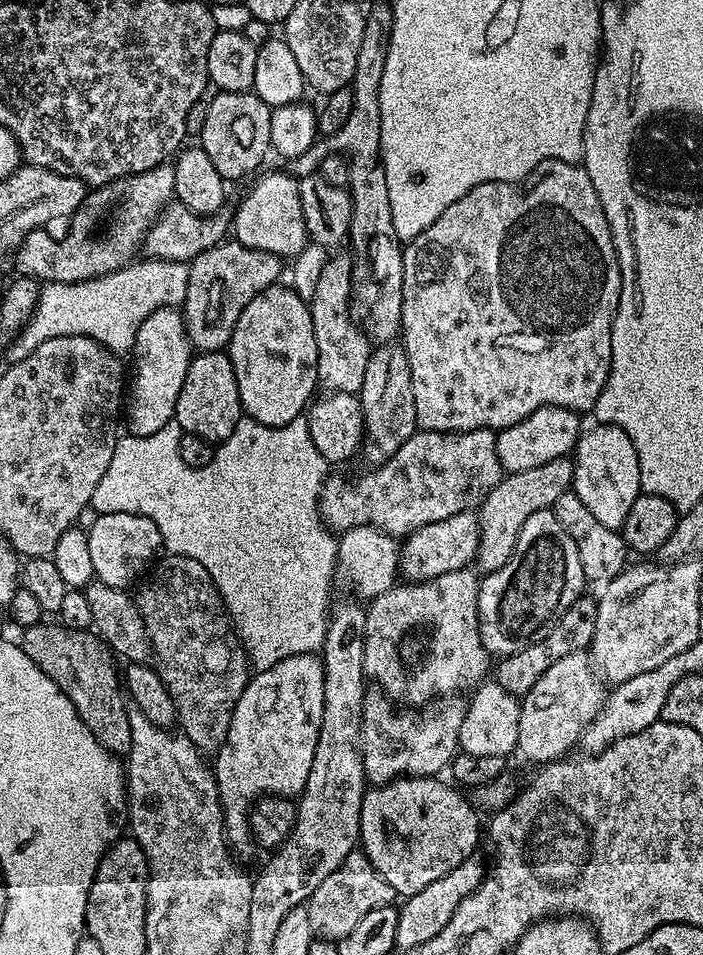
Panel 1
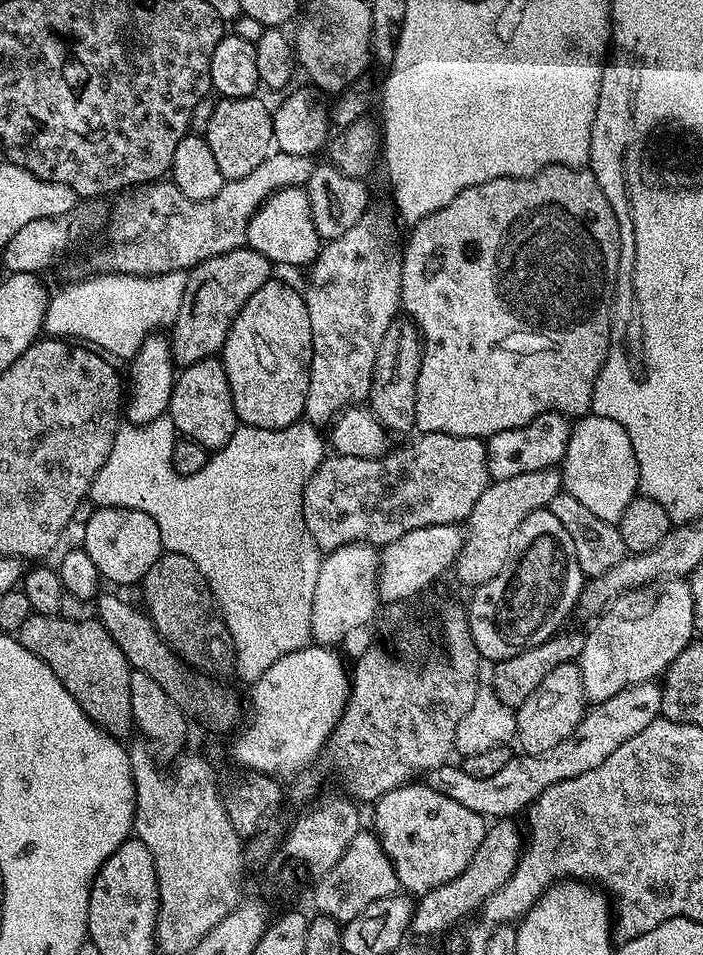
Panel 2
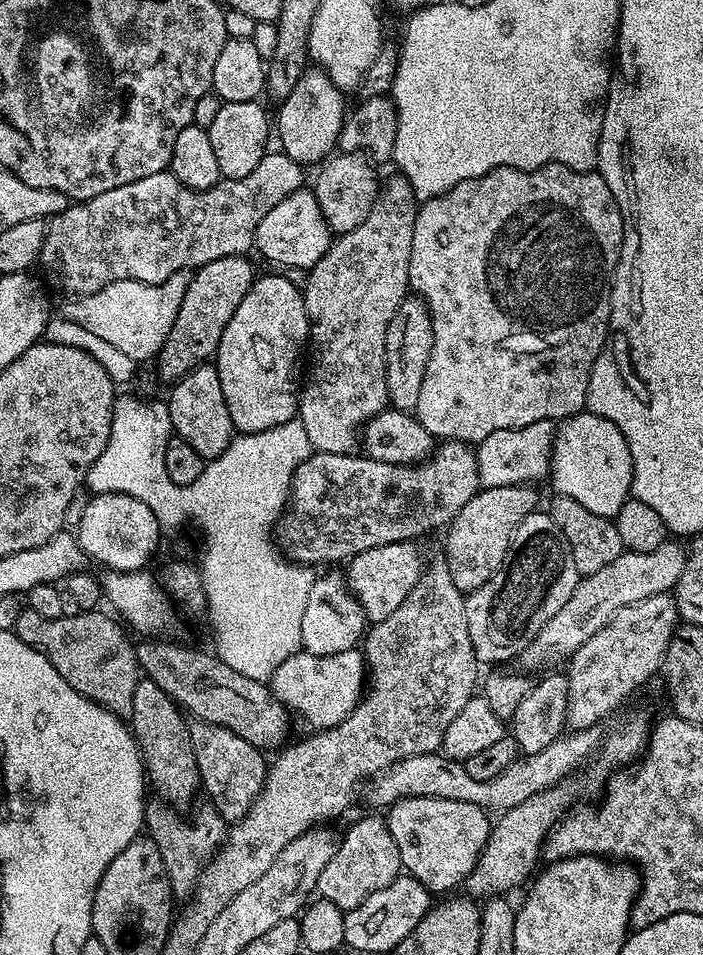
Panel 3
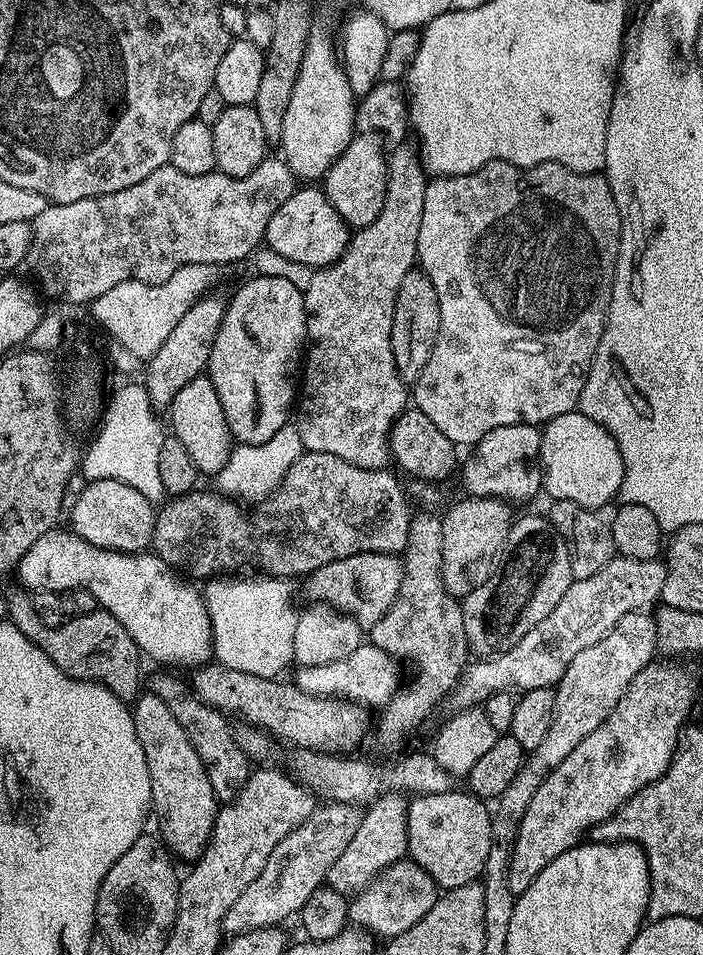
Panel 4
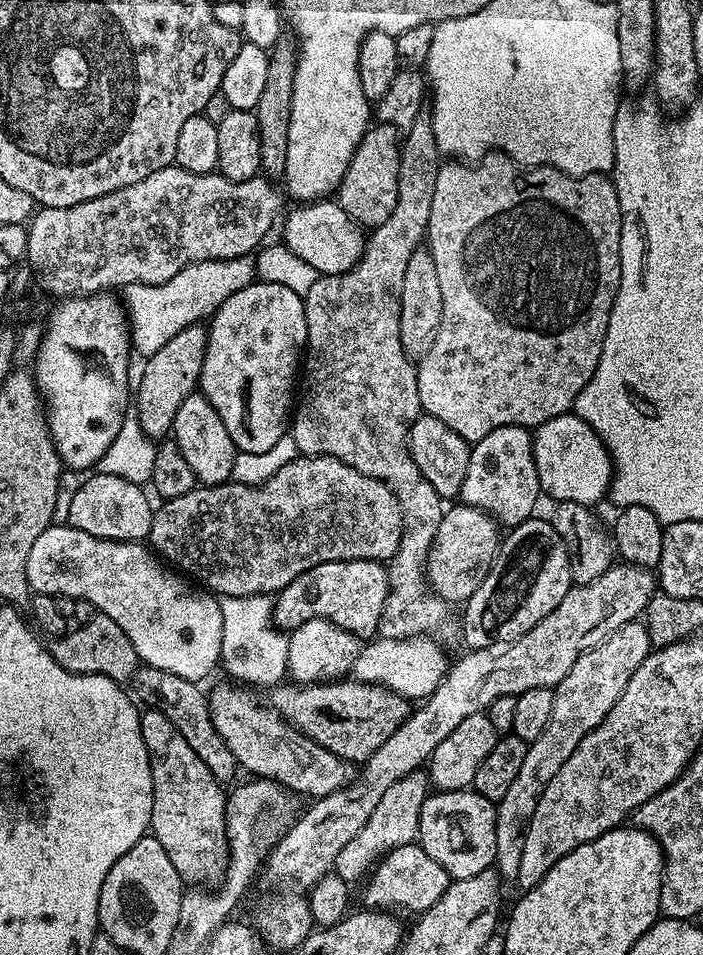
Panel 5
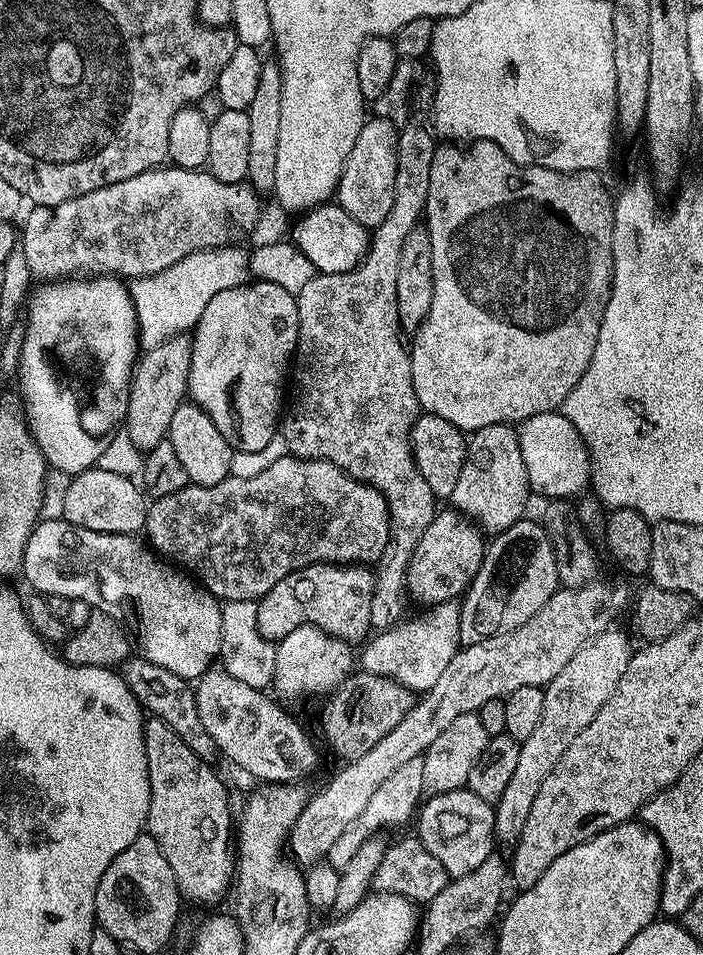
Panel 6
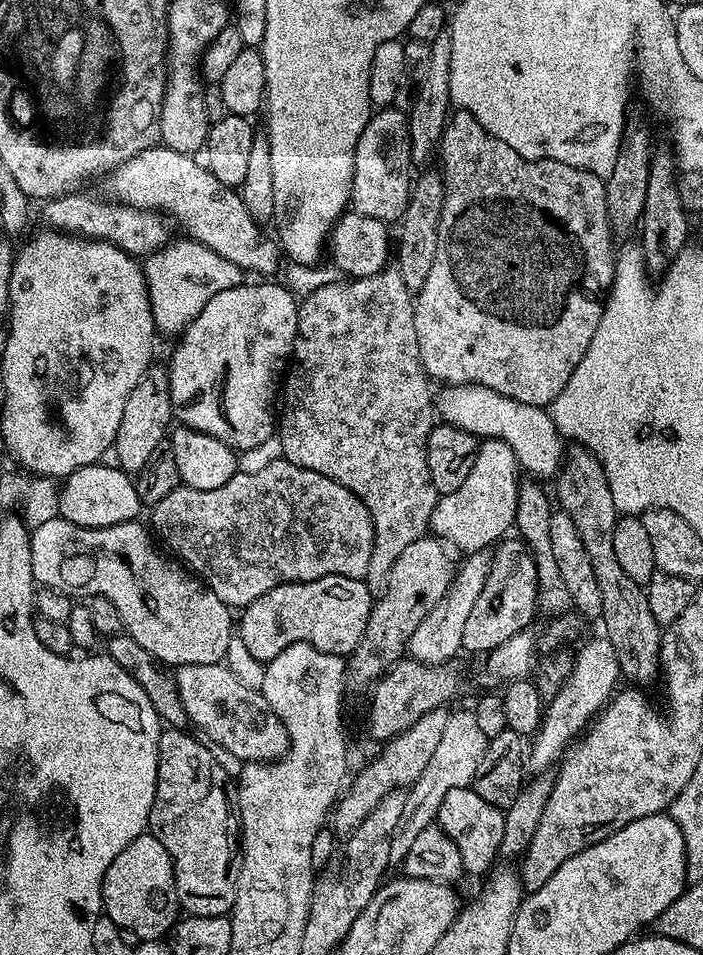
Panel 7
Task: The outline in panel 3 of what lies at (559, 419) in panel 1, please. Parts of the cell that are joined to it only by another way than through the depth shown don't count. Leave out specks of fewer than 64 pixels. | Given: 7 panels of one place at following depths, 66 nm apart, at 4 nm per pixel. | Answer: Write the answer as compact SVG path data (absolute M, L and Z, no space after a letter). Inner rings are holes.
M550 420L530 422L530 426L522 426L514 430L494 430L486 439L475 445L474 451L478 462L478 478L485 488L498 486L518 486L519 484L535 485L535 480L540 480L549 475L552 467L552 447L556 437L557 425Z

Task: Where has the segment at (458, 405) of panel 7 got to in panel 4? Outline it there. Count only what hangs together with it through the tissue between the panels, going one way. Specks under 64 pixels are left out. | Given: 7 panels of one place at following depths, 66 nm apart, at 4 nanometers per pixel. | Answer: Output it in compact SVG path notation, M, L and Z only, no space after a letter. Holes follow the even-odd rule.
M579 410L558 414L558 418L543 425L540 437L540 467L544 474L543 491L549 492L552 500L569 500L578 502L578 506L586 506L593 510L604 510L611 500L615 501L620 494L624 463L618 450L618 442L598 422L594 422Z

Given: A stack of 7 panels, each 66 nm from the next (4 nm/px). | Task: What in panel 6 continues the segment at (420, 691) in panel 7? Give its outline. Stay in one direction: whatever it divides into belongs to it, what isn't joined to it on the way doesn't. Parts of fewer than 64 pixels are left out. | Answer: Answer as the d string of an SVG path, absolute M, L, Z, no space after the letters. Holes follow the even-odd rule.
M360 670L349 675L333 693L332 699L324 716L324 726L337 754L344 762L351 762L362 758L366 750L382 742L382 738L406 718L414 705L414 692L390 676L375 676L372 672Z

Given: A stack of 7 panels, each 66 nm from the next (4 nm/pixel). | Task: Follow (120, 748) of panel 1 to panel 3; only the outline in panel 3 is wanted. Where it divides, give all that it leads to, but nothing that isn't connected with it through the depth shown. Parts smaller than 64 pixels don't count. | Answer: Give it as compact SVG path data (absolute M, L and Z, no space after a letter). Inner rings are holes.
M24 606L18 614L14 631L18 639L38 649L50 666L54 666L54 670L58 670L58 674L62 674L62 678L78 690L78 694L90 698L118 717L128 718L132 715L134 686L142 679L142 673L136 661L133 641L128 641L129 633L105 612L78 611L72 616L42 618L42 614L34 614L34 610Z

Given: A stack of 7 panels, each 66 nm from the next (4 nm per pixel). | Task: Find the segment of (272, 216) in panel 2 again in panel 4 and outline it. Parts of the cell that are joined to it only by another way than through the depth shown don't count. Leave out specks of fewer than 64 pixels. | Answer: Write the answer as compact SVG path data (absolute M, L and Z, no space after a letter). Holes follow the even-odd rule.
M300 186L278 210L274 210L274 218L270 218L270 226L266 226L264 244L276 256L289 260L292 264L305 264L308 270L327 268L340 258L348 249L350 229L344 220L330 206L323 187Z

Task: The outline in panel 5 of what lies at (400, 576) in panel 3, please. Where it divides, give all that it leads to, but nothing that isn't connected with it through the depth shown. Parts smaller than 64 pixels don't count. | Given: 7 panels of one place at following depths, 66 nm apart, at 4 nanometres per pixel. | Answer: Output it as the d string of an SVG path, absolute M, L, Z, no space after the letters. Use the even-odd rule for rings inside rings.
M339 560L319 564L298 574L294 582L275 593L272 624L291 630L307 620L328 620L358 638L372 638L377 635L388 590L388 570L381 561Z

